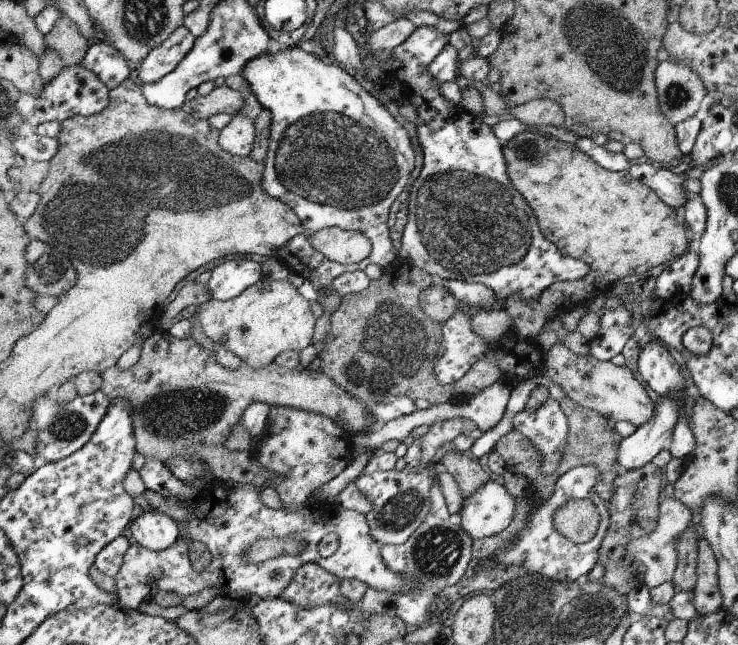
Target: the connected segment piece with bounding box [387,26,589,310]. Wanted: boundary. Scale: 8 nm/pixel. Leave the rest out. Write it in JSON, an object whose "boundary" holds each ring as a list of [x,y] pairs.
{"boundary":[[[419,26],[410,34],[410,38],[406,38],[404,42],[400,43],[396,48],[393,48],[390,54],[391,60],[394,61],[390,66],[390,73],[395,73],[401,82],[407,83],[408,88],[412,91],[409,96],[411,104],[416,107],[417,122],[416,136],[418,142],[422,148],[423,154],[423,166],[420,170],[420,174],[417,175],[415,183],[413,184],[412,191],[409,198],[409,213],[407,216],[407,224],[403,231],[403,237],[401,239],[402,245],[398,251],[399,260],[408,262],[416,267],[424,268],[426,272],[430,273],[435,279],[454,279],[469,283],[482,283],[489,289],[492,289],[495,298],[497,299],[496,307],[506,310],[506,300],[512,296],[512,294],[520,293],[520,298],[530,304],[530,300],[538,300],[540,294],[546,290],[551,284],[555,282],[568,282],[575,281],[584,278],[585,274],[588,274],[589,266],[582,260],[576,260],[574,257],[564,256],[560,254],[557,245],[544,238],[538,224],[538,220],[533,214],[533,210],[530,205],[525,201],[525,198],[514,188],[510,176],[508,176],[508,166],[506,166],[506,159],[504,158],[503,144],[499,141],[492,129],[481,118],[469,113],[464,108],[448,102],[446,98],[442,98],[442,94],[438,92],[438,84],[440,82],[428,72],[428,66],[432,64],[432,60],[442,52],[442,48],[449,42],[449,35],[442,34],[442,32],[436,31],[433,26]]]}

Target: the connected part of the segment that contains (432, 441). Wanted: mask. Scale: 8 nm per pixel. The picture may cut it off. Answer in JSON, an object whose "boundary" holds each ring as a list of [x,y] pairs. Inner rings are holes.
{"boundary":[[[464,417],[431,424],[429,431],[408,446],[406,454],[397,459],[394,469],[402,472],[411,471],[412,468],[427,467],[428,462],[434,458],[436,452],[441,453],[460,435],[466,435],[477,440],[483,435],[483,432],[472,420]]]}

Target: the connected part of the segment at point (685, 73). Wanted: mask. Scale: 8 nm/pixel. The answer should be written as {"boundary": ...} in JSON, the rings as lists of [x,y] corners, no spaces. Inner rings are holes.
{"boundary":[[[663,56],[655,68],[655,85],[660,110],[672,126],[694,117],[707,94],[696,72]]]}

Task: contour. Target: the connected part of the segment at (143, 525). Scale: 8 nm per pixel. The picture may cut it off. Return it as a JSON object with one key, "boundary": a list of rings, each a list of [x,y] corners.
{"boundary":[[[153,508],[136,518],[136,522],[132,522],[130,532],[138,545],[151,551],[166,550],[175,545],[180,538],[176,521]]]}

